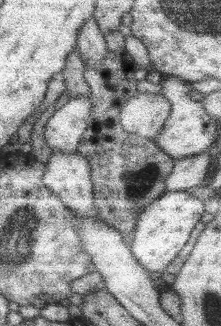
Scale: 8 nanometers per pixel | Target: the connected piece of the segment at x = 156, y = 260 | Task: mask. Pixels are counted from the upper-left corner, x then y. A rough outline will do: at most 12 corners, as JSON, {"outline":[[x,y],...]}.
{"outline":[[164,192],[141,211],[130,253],[163,272],[200,222],[203,203]]}

